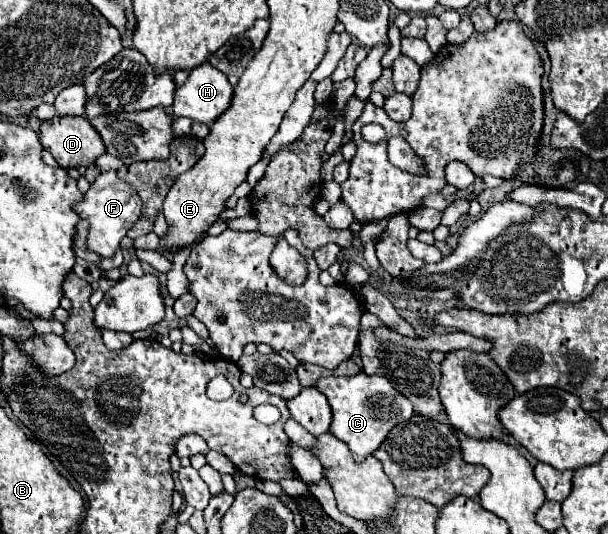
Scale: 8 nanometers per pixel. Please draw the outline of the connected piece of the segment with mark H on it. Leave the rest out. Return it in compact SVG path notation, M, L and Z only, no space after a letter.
M208 62L190 70L184 86L176 88L172 114L186 116L194 122L212 124L222 112L226 112L232 100L232 84Z

